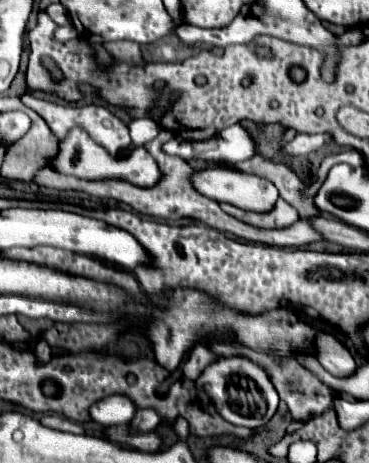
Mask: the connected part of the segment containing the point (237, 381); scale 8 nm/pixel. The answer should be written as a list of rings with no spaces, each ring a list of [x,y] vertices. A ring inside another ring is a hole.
[[[237,356],[219,358],[213,364],[209,364],[195,382],[197,382],[197,388],[211,398],[217,412],[227,422],[237,426],[245,426],[245,428],[263,426],[269,422],[269,418],[275,414],[279,406],[279,396],[269,376],[265,374],[263,368],[259,368],[247,358],[237,358]]]

